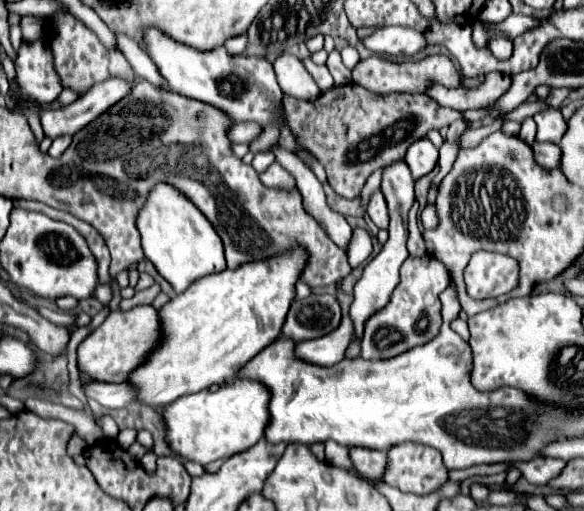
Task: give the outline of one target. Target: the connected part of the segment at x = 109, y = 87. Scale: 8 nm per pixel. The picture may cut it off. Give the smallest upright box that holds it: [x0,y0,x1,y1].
[40,77,130,139]

